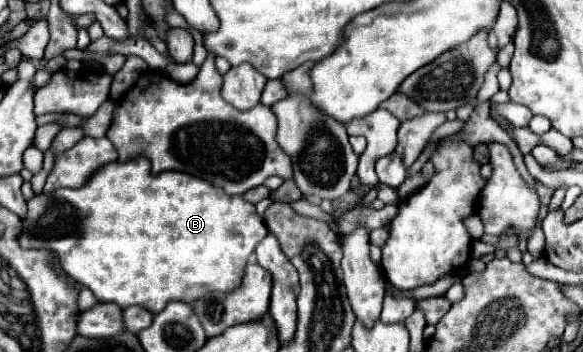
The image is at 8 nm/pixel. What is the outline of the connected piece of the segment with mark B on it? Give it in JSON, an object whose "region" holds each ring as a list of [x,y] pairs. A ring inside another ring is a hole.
{"region":[[[137,156],[129,162],[113,162],[107,164],[105,168],[99,168],[97,174],[91,176],[91,180],[83,186],[83,188],[61,188],[55,190],[51,194],[37,194],[33,196],[29,202],[29,212],[27,218],[23,220],[23,230],[19,234],[19,244],[23,248],[45,248],[45,250],[55,250],[61,258],[61,266],[63,270],[81,286],[87,286],[99,302],[115,302],[121,308],[139,304],[145,306],[147,310],[151,310],[153,314],[161,312],[167,302],[171,300],[181,300],[181,302],[195,302],[197,298],[203,298],[209,292],[231,292],[241,284],[243,272],[245,272],[245,264],[249,254],[253,254],[255,246],[267,236],[267,226],[263,222],[263,218],[255,212],[255,206],[247,200],[243,200],[243,196],[229,196],[223,190],[217,190],[217,186],[213,186],[211,182],[205,182],[203,178],[185,174],[185,172],[161,172],[161,174],[151,174],[149,170],[149,160],[145,156]]]}

